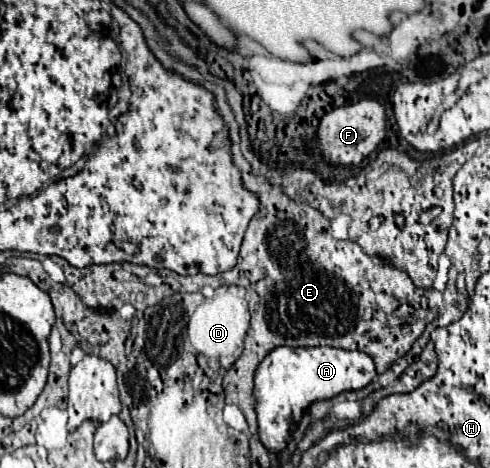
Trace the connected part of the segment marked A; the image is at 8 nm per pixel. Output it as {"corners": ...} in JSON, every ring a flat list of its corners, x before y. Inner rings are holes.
{"corners":[[275,348,259,364,255,374,255,400,257,400,257,418,259,418,259,440,269,452,283,452,287,442,293,436,295,426,301,422,305,412,313,402,329,400,341,392,361,390,377,376,373,360,359,350,337,350,337,348]]}

